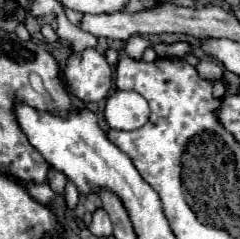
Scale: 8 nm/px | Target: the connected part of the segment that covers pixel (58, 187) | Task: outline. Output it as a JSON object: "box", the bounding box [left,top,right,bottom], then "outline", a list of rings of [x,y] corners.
{"box":[48,169,67,194],"outline":[[[50,169],[48,172],[48,184],[54,192],[63,194],[67,177],[55,169]]]}

